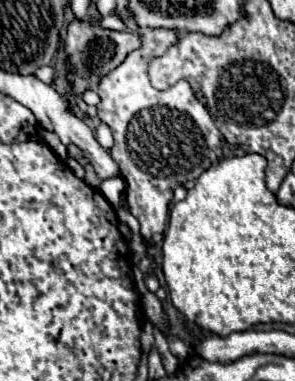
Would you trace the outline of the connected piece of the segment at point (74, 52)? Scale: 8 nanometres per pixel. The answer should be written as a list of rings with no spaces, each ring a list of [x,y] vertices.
[[[73,20],[67,28],[67,40],[65,40],[65,52],[69,70],[75,68],[75,72],[69,72],[67,80],[73,84],[73,94],[79,96],[89,88],[97,88],[101,76],[117,68],[125,56],[139,46],[139,36],[131,32],[113,32],[113,30],[101,30],[97,24],[89,24],[83,20]]]

